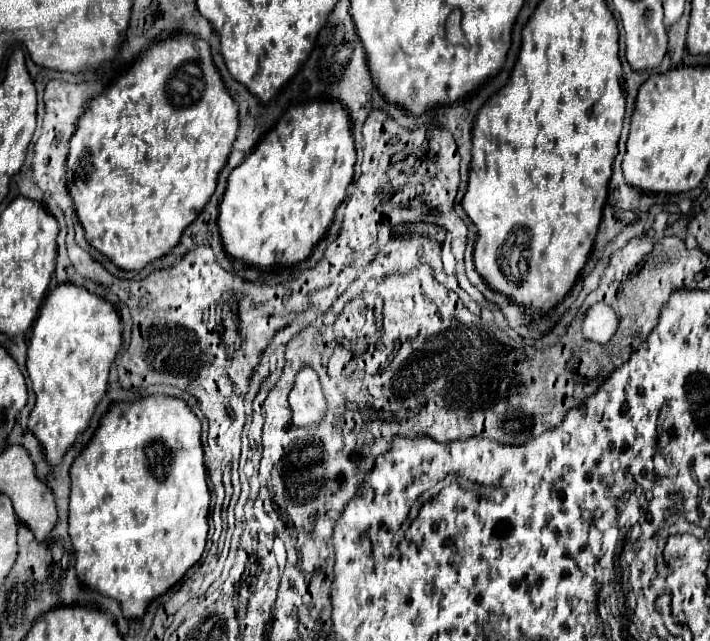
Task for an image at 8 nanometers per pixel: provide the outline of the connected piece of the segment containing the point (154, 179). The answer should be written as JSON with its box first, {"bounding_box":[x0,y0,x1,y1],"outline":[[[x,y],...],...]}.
{"bounding_box":[67,33,239,271],"outline":[[[181,33],[179,37],[163,37],[163,41],[155,41],[155,45],[151,45],[151,49],[147,49],[147,53],[143,53],[143,57],[139,57],[129,69],[125,69],[125,73],[113,85],[109,85],[99,97],[95,97],[95,101],[91,101],[91,105],[87,105],[87,113],[79,119],[77,131],[69,141],[71,151],[69,151],[69,159],[67,159],[67,185],[69,185],[69,193],[73,197],[73,203],[75,203],[77,217],[85,229],[85,239],[99,253],[109,257],[113,265],[117,265],[119,269],[125,269],[125,271],[131,271],[131,269],[139,271],[145,265],[149,265],[151,261],[161,259],[167,253],[171,253],[171,249],[179,243],[183,231],[197,219],[197,215],[203,211],[209,197],[213,195],[219,171],[225,167],[229,151],[233,147],[233,141],[237,139],[237,129],[239,129],[237,103],[227,93],[227,89],[213,65],[209,45],[203,39],[199,39],[195,35],[187,35],[187,33]]]}

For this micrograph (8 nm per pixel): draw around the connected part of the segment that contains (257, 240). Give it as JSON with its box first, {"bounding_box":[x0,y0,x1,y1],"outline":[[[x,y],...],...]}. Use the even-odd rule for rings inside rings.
{"bounding_box":[217,101,355,269],"outline":[[[309,101],[305,105],[297,105],[297,107],[287,109],[287,113],[279,119],[275,129],[245,157],[245,161],[239,167],[235,167],[235,171],[231,171],[231,175],[227,179],[227,189],[225,189],[225,195],[221,199],[219,219],[217,219],[225,253],[233,259],[239,259],[239,261],[243,261],[251,267],[259,267],[259,269],[291,267],[291,265],[297,265],[299,261],[305,261],[311,255],[313,247],[325,237],[329,225],[333,223],[335,209],[345,199],[347,187],[353,181],[353,165],[355,165],[355,141],[353,141],[353,133],[351,133],[351,123],[349,123],[347,111],[343,111],[343,107],[337,101]]]}

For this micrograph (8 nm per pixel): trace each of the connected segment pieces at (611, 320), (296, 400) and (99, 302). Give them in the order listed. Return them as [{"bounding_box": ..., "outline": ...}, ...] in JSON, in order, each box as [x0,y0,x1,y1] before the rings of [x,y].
[{"bounding_box":[583,303,619,343],"outline":[[[595,303],[589,307],[587,317],[583,321],[583,333],[587,339],[597,343],[607,343],[619,327],[619,315],[613,311],[613,307],[605,303]]]},{"bounding_box":[289,369,327,429],"outline":[[[301,369],[295,385],[289,393],[289,405],[293,409],[293,425],[315,429],[319,421],[325,417],[327,399],[323,395],[323,387],[319,375],[313,369]]]},{"bounding_box":[27,283,121,467],"outline":[[[71,283],[59,285],[49,291],[47,299],[39,309],[39,317],[33,325],[27,349],[27,371],[33,383],[33,391],[37,395],[35,407],[29,415],[29,429],[39,439],[49,467],[59,465],[61,457],[75,443],[77,435],[89,427],[97,403],[107,393],[109,369],[119,349],[121,349],[121,321],[117,309],[107,299],[101,299],[95,293],[89,293],[85,287]]]}]

